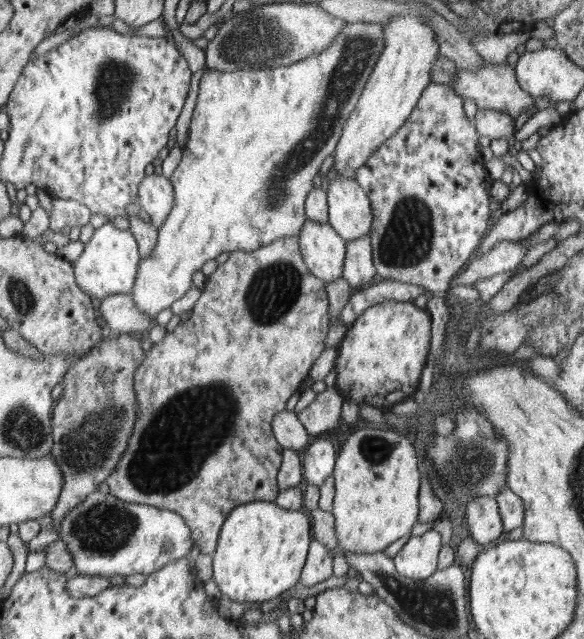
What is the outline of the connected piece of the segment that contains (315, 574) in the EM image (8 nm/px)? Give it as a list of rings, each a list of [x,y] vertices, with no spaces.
[[[315,540],[311,544],[310,555],[307,556],[307,565],[303,568],[299,583],[303,587],[313,587],[333,576],[334,556],[327,551],[321,541]]]

